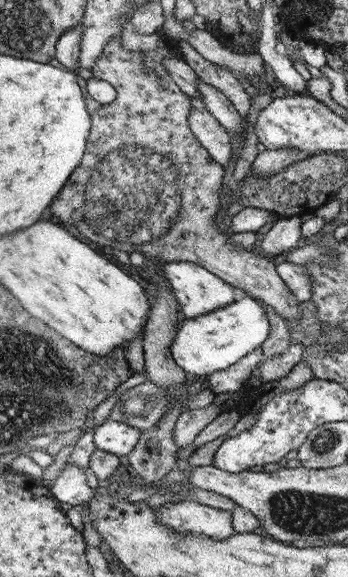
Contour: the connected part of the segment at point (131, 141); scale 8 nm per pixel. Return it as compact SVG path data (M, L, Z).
M121 35L115 37L112 41L103 49L100 59L91 68L94 77L107 81L116 89L116 98L108 104L102 104L95 101L86 90L86 82L83 80L79 81L81 86L83 97L85 98L85 103L87 106L87 111L89 112L91 123L90 131L87 137L87 143L84 151L84 155L81 159L81 163L75 168L75 171L69 176L65 186L59 191L59 194L51 202L51 213L52 217L57 219L61 224L73 225L77 227L79 233L83 237L88 237L93 241L94 249L96 249L99 254L105 258L110 258L113 253L113 249L120 249L123 251L140 251L145 255L145 259L157 259L161 263L171 263L171 262L191 262L208 269L217 277L225 280L225 282L231 284L237 291L243 291L244 295L247 297L253 297L253 299L259 298L263 300L265 304L273 307L277 310L283 319L287 320L297 320L301 319L300 304L295 295L287 289L287 285L283 283L283 279L279 277L276 271L277 259L263 255L258 250L251 251L251 249L237 249L231 241L229 241L229 236L231 234L228 232L227 223L225 219L221 219L220 223L216 222L216 217L218 211L222 211L223 206L221 205L221 199L224 199L222 193L222 181L224 177L223 166L217 163L210 157L207 153L207 149L201 145L201 142L193 135L191 127L189 127L189 110L191 107L191 101L189 101L189 96L181 89L167 73L167 69L163 67L164 59L180 59L180 54L178 53L178 45L175 40L172 40L172 46L166 48L155 49L155 51L137 51L131 52L124 50L121 47Z

